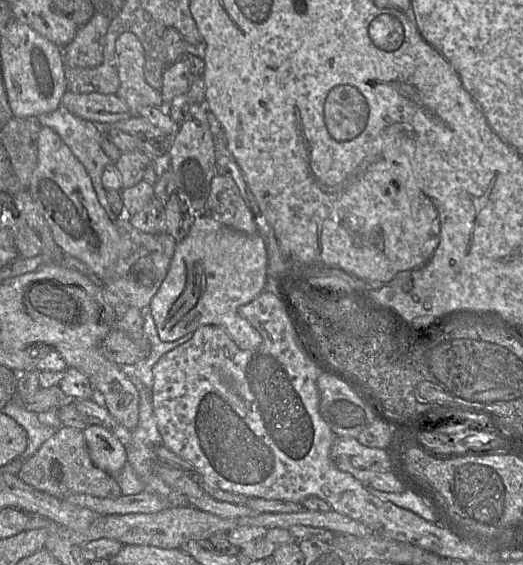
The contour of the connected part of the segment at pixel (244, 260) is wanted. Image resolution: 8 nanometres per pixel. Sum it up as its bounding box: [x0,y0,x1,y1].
[149,213,268,350]

